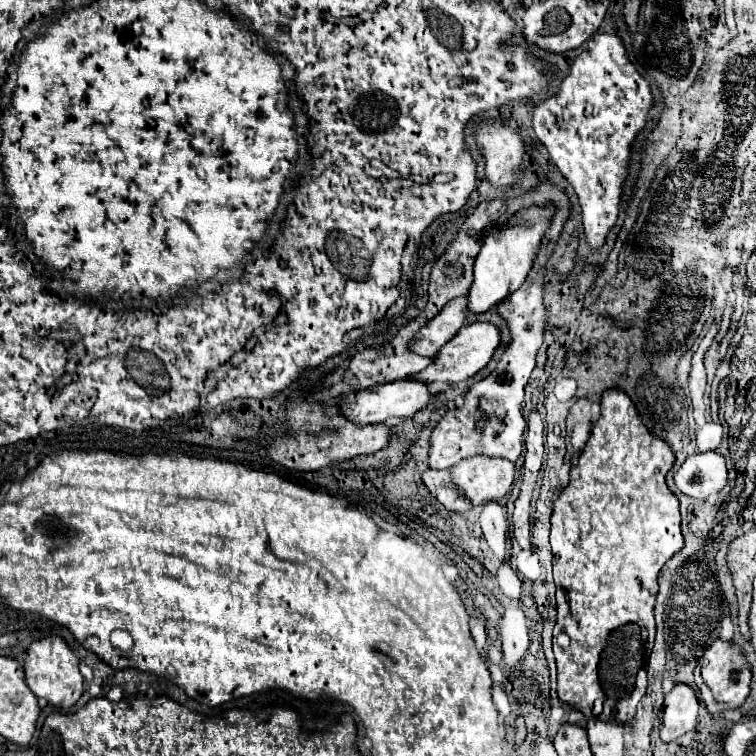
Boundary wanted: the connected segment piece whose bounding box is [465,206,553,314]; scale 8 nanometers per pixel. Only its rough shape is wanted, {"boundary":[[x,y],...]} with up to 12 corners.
{"boundary":[[553,206],[493,228],[475,258],[467,310],[481,314],[525,282]]}

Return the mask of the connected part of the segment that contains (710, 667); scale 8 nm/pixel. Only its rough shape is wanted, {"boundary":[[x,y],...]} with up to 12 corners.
{"boundary":[[715,640],[699,658],[707,712],[741,708],[751,670],[737,644]]}

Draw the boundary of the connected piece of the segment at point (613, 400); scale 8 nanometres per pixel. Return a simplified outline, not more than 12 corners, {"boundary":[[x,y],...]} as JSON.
{"boundary":[[605,392],[551,516],[557,694],[647,690],[675,456]]}

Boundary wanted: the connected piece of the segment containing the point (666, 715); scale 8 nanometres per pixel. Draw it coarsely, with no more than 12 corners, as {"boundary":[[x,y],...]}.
{"boundary":[[677,684],[661,708],[661,740],[697,726],[699,700]]}

